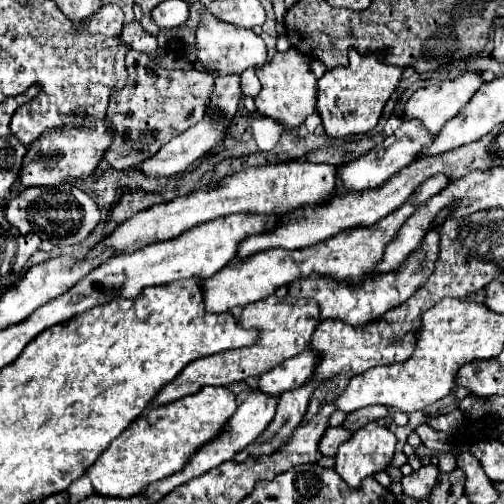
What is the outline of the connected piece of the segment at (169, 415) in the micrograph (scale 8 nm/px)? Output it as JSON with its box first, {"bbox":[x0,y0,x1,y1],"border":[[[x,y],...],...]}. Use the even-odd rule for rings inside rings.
{"bbox":[85,387,235,495],"border":[[[203,387],[195,395],[187,395],[163,407],[153,407],[149,415],[143,413],[143,417],[133,421],[85,475],[99,495],[141,495],[151,483],[179,473],[201,447],[217,439],[235,409],[235,395],[227,387]]]}

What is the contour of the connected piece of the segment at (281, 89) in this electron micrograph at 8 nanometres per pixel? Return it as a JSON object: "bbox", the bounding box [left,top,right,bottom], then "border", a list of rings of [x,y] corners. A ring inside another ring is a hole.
{"bbox":[255,49,317,129],"border":[[[295,49],[277,53],[271,59],[271,63],[257,67],[255,73],[261,81],[261,91],[255,97],[255,107],[263,117],[275,119],[285,129],[295,129],[295,127],[301,127],[311,113],[315,113],[317,77],[309,71],[309,59],[303,53]]]}

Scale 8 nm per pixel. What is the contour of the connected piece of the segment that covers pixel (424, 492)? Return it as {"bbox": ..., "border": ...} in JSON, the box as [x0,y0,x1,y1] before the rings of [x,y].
{"bbox":[401,465,439,499],"border":[[[427,465],[427,467],[421,467],[419,471],[411,473],[409,477],[403,477],[401,485],[403,485],[405,495],[411,497],[411,499],[427,499],[433,485],[435,485],[437,475],[439,475],[437,467]]]}

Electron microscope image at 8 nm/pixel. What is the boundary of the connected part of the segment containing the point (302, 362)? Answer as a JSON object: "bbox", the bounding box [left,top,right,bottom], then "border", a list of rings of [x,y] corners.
{"bbox":[255,349,319,397],"border":[[[313,349],[303,351],[303,353],[283,361],[269,373],[261,375],[255,389],[263,391],[267,395],[279,397],[283,391],[303,385],[313,375],[315,365],[319,365],[319,353],[315,353]]]}

